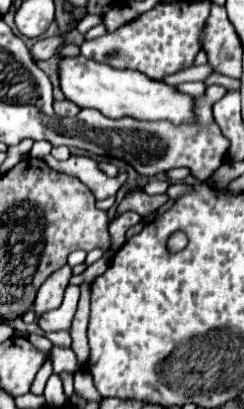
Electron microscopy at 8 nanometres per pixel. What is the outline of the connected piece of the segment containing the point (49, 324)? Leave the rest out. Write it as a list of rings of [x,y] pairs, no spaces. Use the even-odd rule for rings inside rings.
[[[69,284],[65,290],[63,304],[57,310],[49,310],[37,318],[37,324],[41,326],[43,332],[55,332],[55,330],[69,330],[71,320],[75,316],[79,302],[79,286]]]

